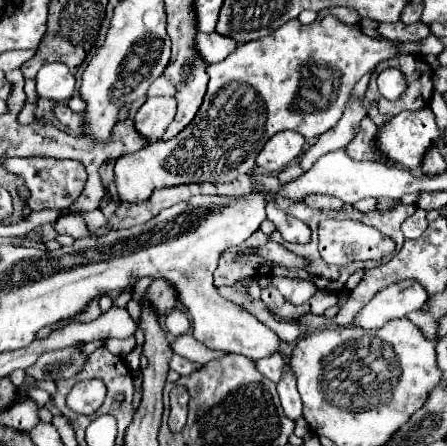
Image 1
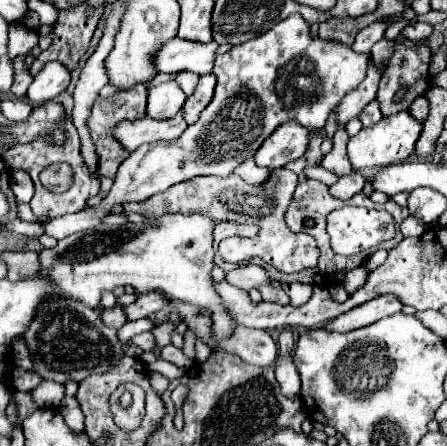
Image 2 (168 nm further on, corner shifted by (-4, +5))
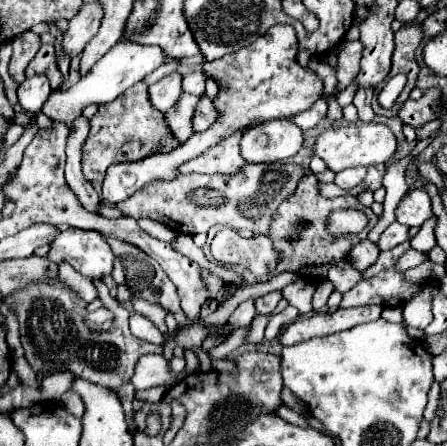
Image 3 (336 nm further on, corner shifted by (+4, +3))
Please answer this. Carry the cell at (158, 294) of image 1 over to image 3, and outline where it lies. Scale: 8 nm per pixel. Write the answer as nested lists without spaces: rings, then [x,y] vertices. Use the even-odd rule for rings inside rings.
[[[98,309],[88,315],[88,325],[96,331],[106,331],[112,327],[112,313],[108,309]]]

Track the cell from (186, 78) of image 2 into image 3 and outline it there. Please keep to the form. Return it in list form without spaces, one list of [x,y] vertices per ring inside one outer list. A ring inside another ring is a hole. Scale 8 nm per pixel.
[[[202,71],[186,73],[184,79],[182,79],[182,91],[184,93],[192,93],[192,95],[204,93],[204,79],[206,79],[206,75]]]

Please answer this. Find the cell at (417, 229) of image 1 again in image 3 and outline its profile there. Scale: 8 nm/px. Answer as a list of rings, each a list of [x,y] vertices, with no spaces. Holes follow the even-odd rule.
[[[394,221],[394,223],[382,233],[380,243],[378,243],[378,249],[380,249],[380,251],[386,251],[386,249],[392,249],[392,247],[404,243],[404,241],[408,241],[408,227],[404,227],[404,225],[400,225],[400,223]]]

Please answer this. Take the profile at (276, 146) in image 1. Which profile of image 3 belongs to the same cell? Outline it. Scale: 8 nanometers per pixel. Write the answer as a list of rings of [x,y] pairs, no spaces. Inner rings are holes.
[[[276,119],[248,129],[240,141],[246,163],[276,163],[294,157],[302,147],[302,129],[290,119]]]

